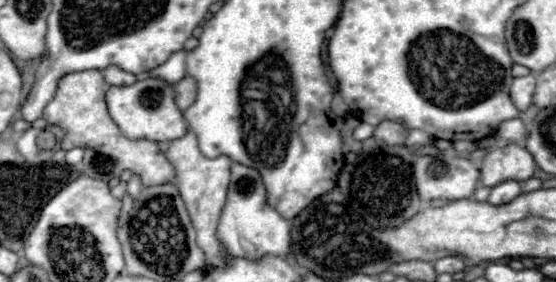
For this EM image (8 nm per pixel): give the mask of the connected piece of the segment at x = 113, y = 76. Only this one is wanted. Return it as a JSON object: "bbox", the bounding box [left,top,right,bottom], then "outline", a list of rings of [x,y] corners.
{"bbox":[103,65,135,85],"outline":[[[111,65],[111,67],[107,67],[105,71],[103,71],[103,75],[105,75],[105,81],[109,83],[109,85],[129,85],[129,83],[135,83],[135,75],[133,73],[127,73],[127,71],[123,71],[123,69],[119,69],[119,67],[115,67],[115,65]]]}

